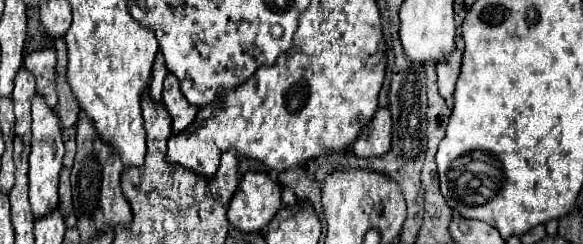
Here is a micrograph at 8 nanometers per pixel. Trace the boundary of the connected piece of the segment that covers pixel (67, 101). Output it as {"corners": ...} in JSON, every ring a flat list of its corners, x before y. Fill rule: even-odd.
{"corners":[[60,38,60,42,54,42,56,48,56,90,58,90,58,106,56,106,56,114,60,118,60,128,72,128,78,122,78,106,76,100,72,98,72,92,68,90,68,84,64,82,64,70,66,70,66,44,64,38]]}

